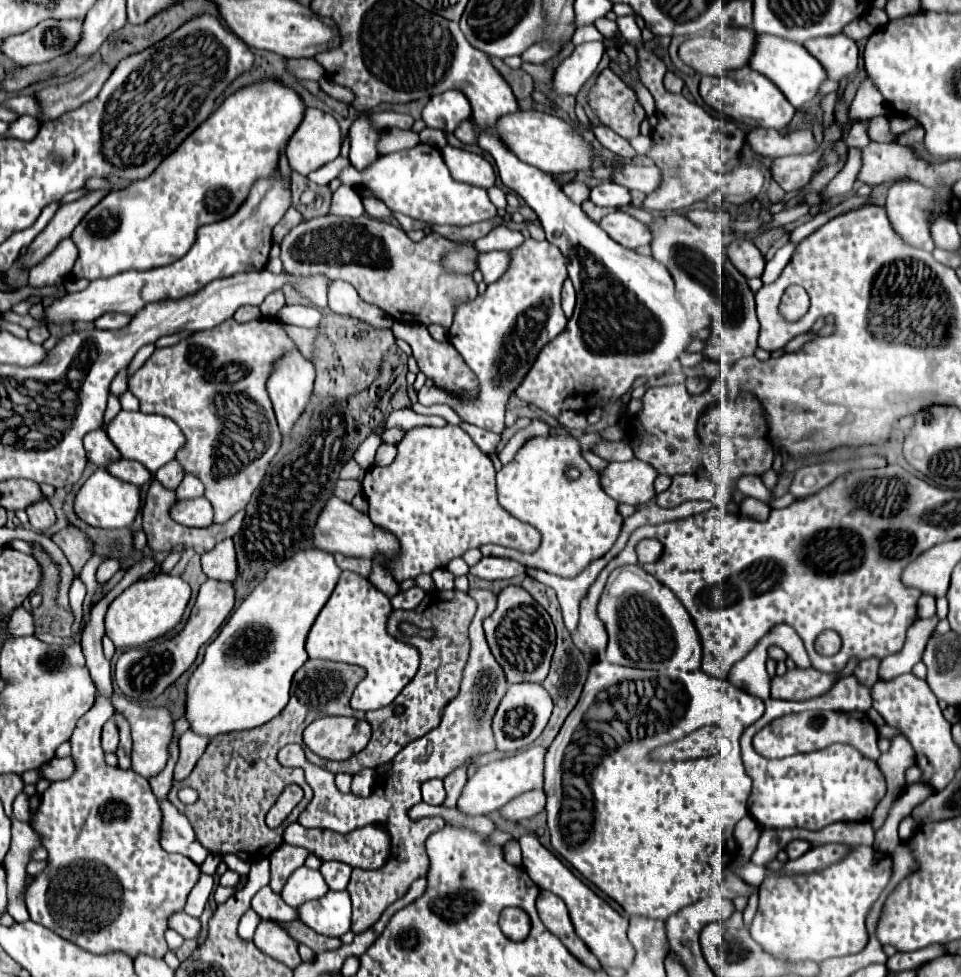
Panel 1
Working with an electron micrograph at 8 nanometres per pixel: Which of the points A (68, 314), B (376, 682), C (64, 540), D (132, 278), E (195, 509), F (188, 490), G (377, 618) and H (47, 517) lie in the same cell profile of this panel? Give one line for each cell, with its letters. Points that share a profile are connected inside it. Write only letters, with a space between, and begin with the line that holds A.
A D
B G
C
E
F
H

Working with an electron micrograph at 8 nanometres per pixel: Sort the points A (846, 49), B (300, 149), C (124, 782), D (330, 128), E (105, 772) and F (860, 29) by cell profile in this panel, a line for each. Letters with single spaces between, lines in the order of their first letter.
A
B D
C E
F

